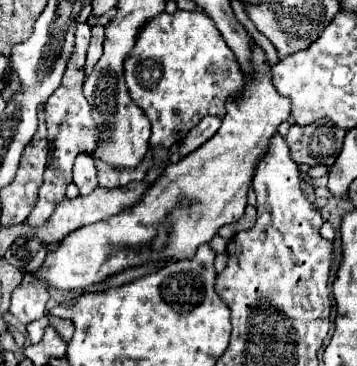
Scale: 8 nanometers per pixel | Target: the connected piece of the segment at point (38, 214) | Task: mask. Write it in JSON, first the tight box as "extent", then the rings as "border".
{"extent":[26,23,96,225],"border":[[[78,23],[76,25],[76,43],[74,43],[74,53],[70,55],[66,63],[66,71],[62,75],[60,87],[48,97],[46,101],[46,127],[48,127],[48,143],[50,143],[50,161],[44,171],[44,183],[38,193],[38,203],[28,215],[26,223],[28,225],[40,225],[48,221],[48,215],[52,215],[52,207],[66,195],[66,187],[72,183],[72,165],[74,159],[80,151],[92,153],[96,147],[96,129],[90,117],[90,107],[86,103],[86,97],[82,93],[82,77],[84,77],[84,57],[86,57],[86,47],[90,43],[90,25],[88,23]]]}

